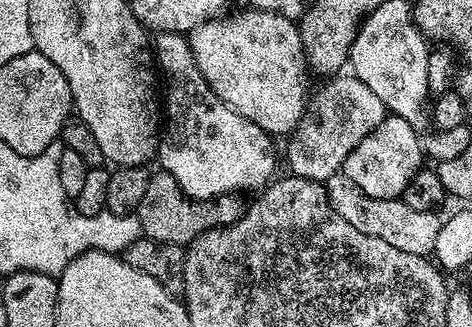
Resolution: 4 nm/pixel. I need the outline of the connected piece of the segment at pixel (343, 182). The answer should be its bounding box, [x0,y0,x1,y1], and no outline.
[324,172,443,257]

